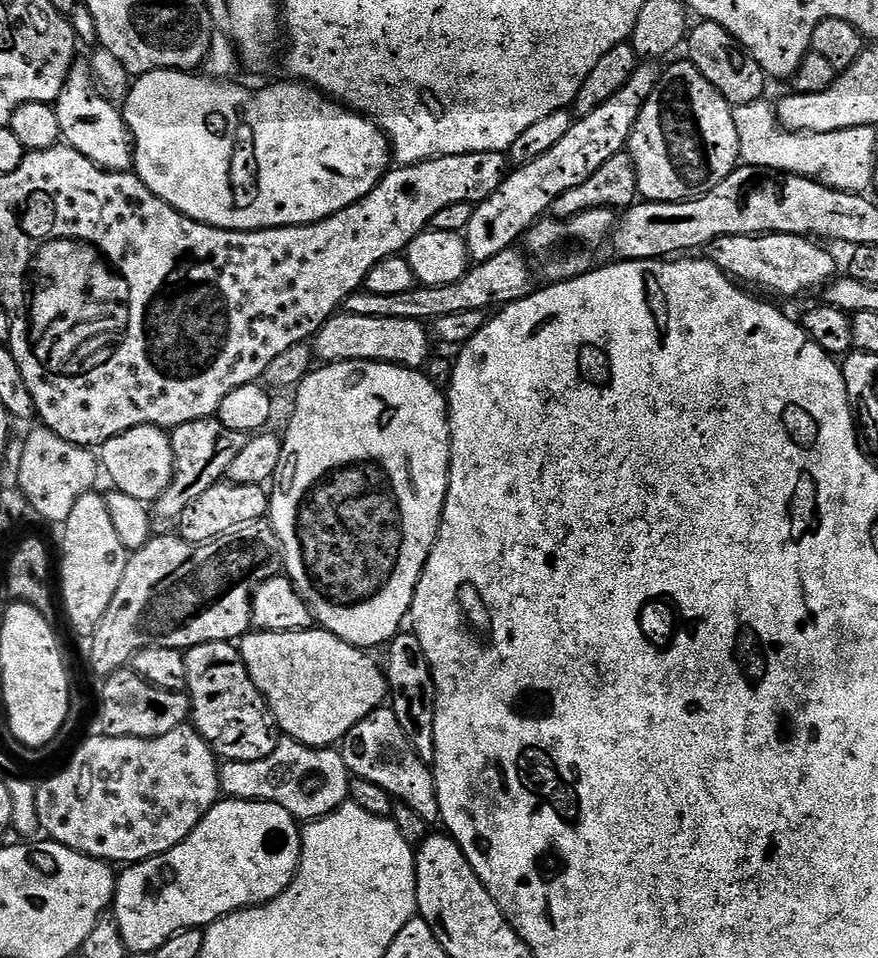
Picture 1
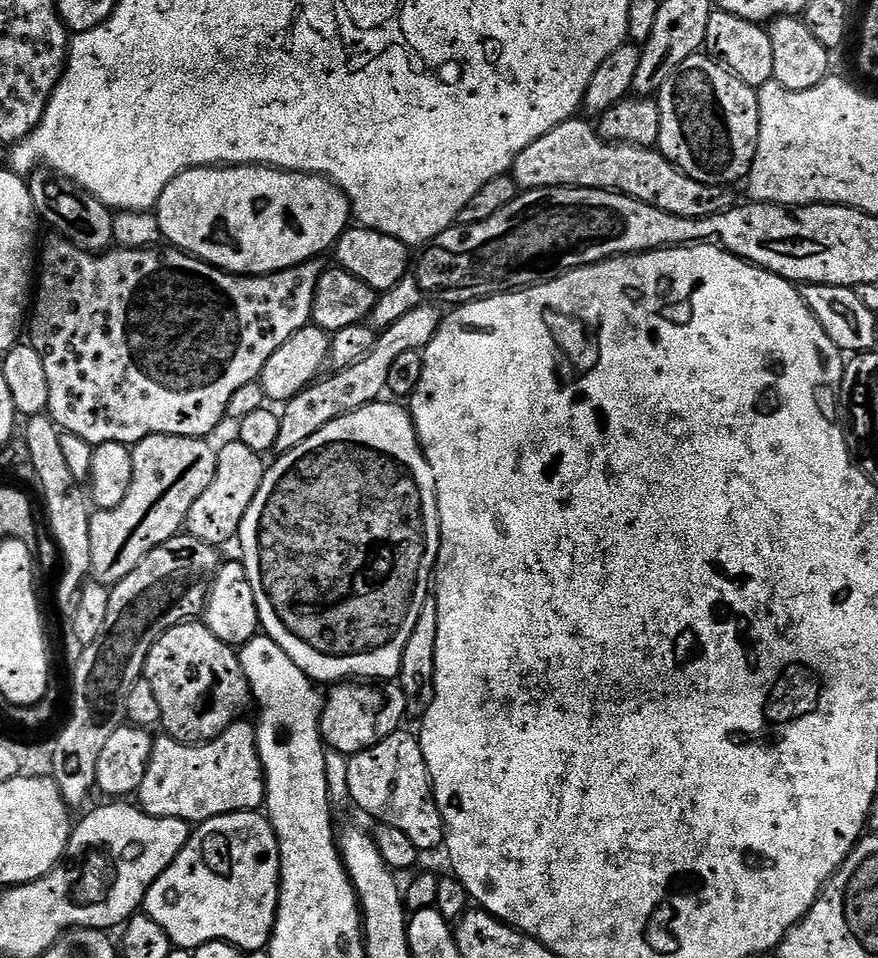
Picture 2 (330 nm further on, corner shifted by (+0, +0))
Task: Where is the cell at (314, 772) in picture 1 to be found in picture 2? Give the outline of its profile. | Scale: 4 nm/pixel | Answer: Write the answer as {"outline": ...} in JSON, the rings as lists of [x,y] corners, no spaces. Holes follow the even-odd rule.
{"outline":[[[241,718],[229,726],[220,736],[207,742],[185,742],[173,736],[160,734],[152,741],[150,762],[146,766],[146,778],[138,793],[138,806],[147,816],[178,818],[195,826],[210,818],[218,818],[231,812],[254,812],[266,804],[264,767],[256,745],[256,725]]]}

